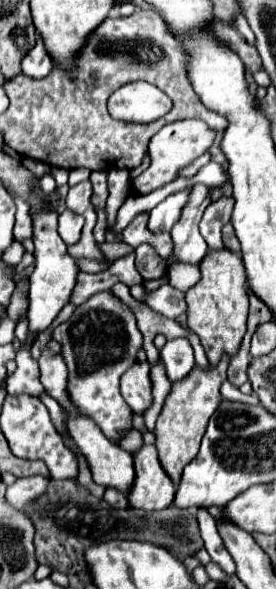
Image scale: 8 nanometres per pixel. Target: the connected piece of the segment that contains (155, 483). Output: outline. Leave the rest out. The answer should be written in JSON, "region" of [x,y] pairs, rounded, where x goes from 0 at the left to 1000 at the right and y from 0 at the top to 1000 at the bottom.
{"region":[[[518,754],[482,767],[489,784],[489,822],[460,839],[460,849],[496,866],[591,866],[620,859],[634,842],[634,825],[576,788],[569,764]]]}

